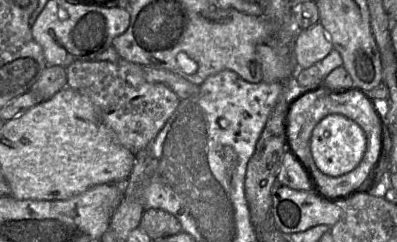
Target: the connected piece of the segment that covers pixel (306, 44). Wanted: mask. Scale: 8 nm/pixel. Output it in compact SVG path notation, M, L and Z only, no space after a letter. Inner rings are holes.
M318 22L315 25L300 29L294 39L294 55L298 69L306 69L322 61L334 48L323 25Z

